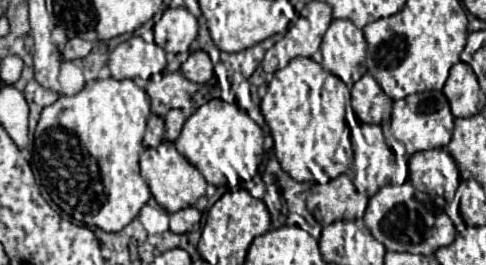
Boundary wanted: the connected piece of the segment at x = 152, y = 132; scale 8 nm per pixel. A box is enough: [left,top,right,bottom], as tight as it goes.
[143,115,165,148]

